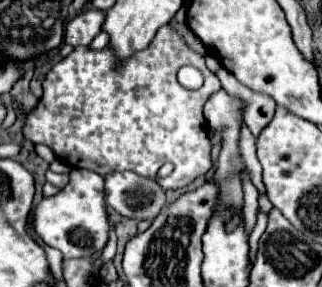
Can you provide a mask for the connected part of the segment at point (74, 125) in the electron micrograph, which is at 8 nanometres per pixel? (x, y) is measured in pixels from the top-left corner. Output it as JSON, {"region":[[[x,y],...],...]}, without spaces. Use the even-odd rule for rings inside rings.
{"region":[[[170,24],[162,26],[156,32],[152,44],[146,50],[136,52],[132,58],[128,58],[120,70],[116,70],[112,56],[114,54],[110,54],[108,50],[92,52],[80,46],[74,48],[70,56],[54,64],[44,80],[42,100],[32,110],[32,114],[26,116],[24,136],[34,144],[50,146],[60,160],[78,168],[94,170],[102,176],[114,170],[132,170],[140,176],[156,176],[160,166],[170,162],[174,164],[172,174],[160,180],[160,186],[164,190],[184,188],[198,176],[204,176],[212,168],[210,164],[212,144],[206,134],[206,120],[202,116],[202,108],[206,98],[210,98],[210,94],[222,88],[220,80],[206,68],[204,56],[194,52]],[[186,64],[202,70],[204,74],[202,88],[186,90],[184,86],[178,84],[176,74]]]}

